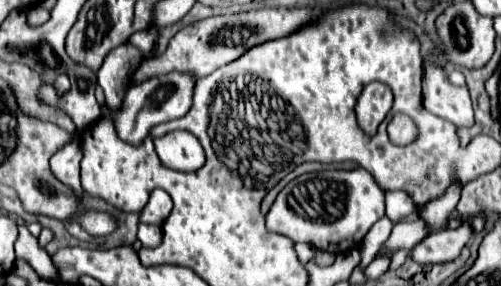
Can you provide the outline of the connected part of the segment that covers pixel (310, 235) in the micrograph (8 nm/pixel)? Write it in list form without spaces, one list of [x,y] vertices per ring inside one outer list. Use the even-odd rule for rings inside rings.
[[[361,167],[353,171],[305,173],[277,195],[267,213],[267,229],[289,239],[309,243],[321,251],[343,253],[359,247],[373,223],[385,215],[385,193],[373,175]]]

